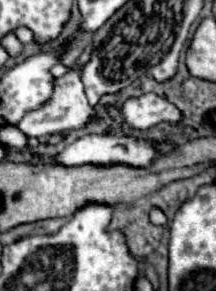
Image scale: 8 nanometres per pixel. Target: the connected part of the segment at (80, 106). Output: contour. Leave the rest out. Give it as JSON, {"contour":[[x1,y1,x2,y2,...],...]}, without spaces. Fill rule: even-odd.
{"contour":[[78,70,68,72,66,76,56,80,54,86,54,100,50,100,50,104,46,104,46,108,40,108,38,112,28,112,22,122,18,124,18,130,26,136,46,136,46,134,58,134,58,132,68,132,68,130,76,130,82,128,94,114,94,108,90,108,86,94,84,94,84,84,80,80]]}

